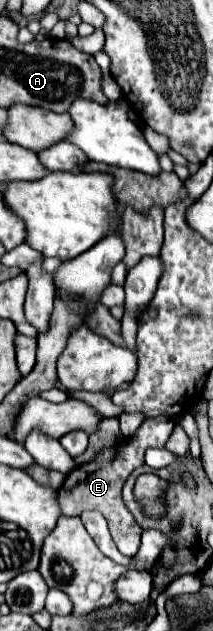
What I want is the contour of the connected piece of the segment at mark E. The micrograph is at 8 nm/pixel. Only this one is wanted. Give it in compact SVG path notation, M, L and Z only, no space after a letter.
M159 416L159 418L147 418L137 432L121 442L121 446L117 448L109 448L103 450L93 462L89 464L81 464L77 466L63 482L63 486L59 488L59 506L61 512L65 516L81 516L81 512L85 510L97 510L105 516L105 520L109 522L109 530L113 534L113 540L119 548L121 554L125 556L135 556L141 544L141 526L135 522L135 518L131 516L131 512L125 508L123 498L121 498L121 488L127 480L127 476L139 468L143 464L143 454L147 448L163 448L167 438L171 436L175 428L175 418L171 416Z

